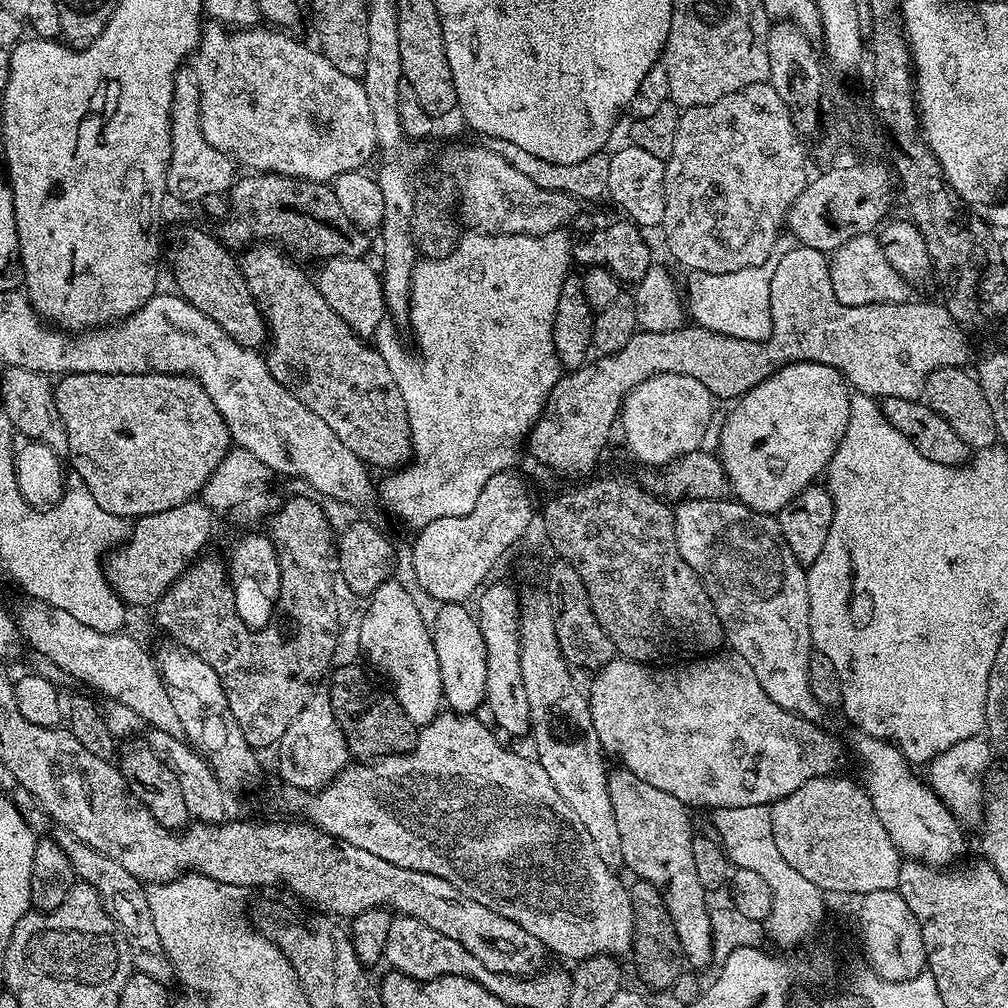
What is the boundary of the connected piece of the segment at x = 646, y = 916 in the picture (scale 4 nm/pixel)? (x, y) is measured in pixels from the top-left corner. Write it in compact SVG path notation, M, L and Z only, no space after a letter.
M639 878L631 882L628 888L634 910L631 959L636 959L636 972L642 983L652 988L671 989L674 978L686 970L682 942L678 942L678 930L674 930L674 918L670 918L670 910L658 886Z

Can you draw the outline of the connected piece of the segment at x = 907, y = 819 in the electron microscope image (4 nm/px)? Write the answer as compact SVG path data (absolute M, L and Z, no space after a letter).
M853 731L852 748L850 744L850 752L856 755L856 760L860 763L860 768L864 771L864 780L862 779L862 787L868 793L868 797L872 799L874 806L874 814L878 814L878 822L882 822L882 826L886 826L886 834L890 834L890 842L894 842L894 846L900 849L901 857L917 860L923 864L931 864L933 868L942 868L952 866L957 863L956 860L964 852L964 832L961 821L953 816L952 811L945 806L940 799L937 798L935 792L928 787L923 779L920 780L915 776L913 765L908 760L895 743L887 740L878 740L873 736L867 736L864 732Z

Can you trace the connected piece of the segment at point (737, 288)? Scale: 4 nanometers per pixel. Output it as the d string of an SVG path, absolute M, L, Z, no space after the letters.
M769 262L762 266L754 266L746 270L734 270L730 274L710 274L702 272L691 277L686 292L686 308L697 325L721 332L743 340L765 340L772 333L772 279L775 263Z

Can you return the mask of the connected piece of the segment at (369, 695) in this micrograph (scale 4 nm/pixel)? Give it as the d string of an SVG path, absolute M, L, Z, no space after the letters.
M344 664L339 668L339 666L333 667L330 672L330 680L332 676L332 688L329 687L327 689L328 697L330 698L332 705L334 706L334 718L338 718L338 726L342 730L342 734L346 738L346 742L348 743L349 753L357 761L360 762L371 762L382 756L394 756L398 752L409 752L413 746L416 744L416 737L418 735L417 725L412 724L410 722L410 718L406 718L406 710L402 710L402 706L396 701L395 695L387 687L379 688L378 685L375 684L374 681L371 680L370 677L367 676L366 673L363 672L362 669L359 668L356 664Z

